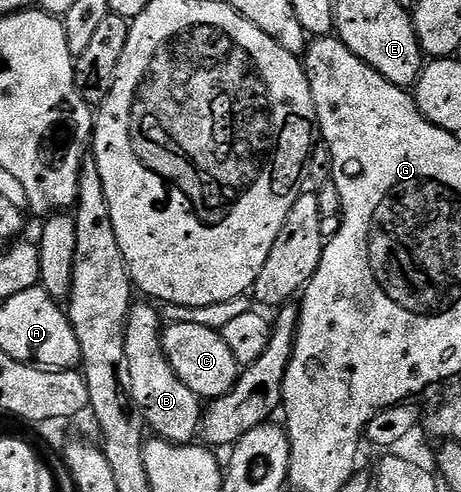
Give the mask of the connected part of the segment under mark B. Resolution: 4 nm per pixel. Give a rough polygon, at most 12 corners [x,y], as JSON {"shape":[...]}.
{"shape":[[133,304],[129,391],[157,438],[192,443],[202,401],[164,354],[162,313]]}

